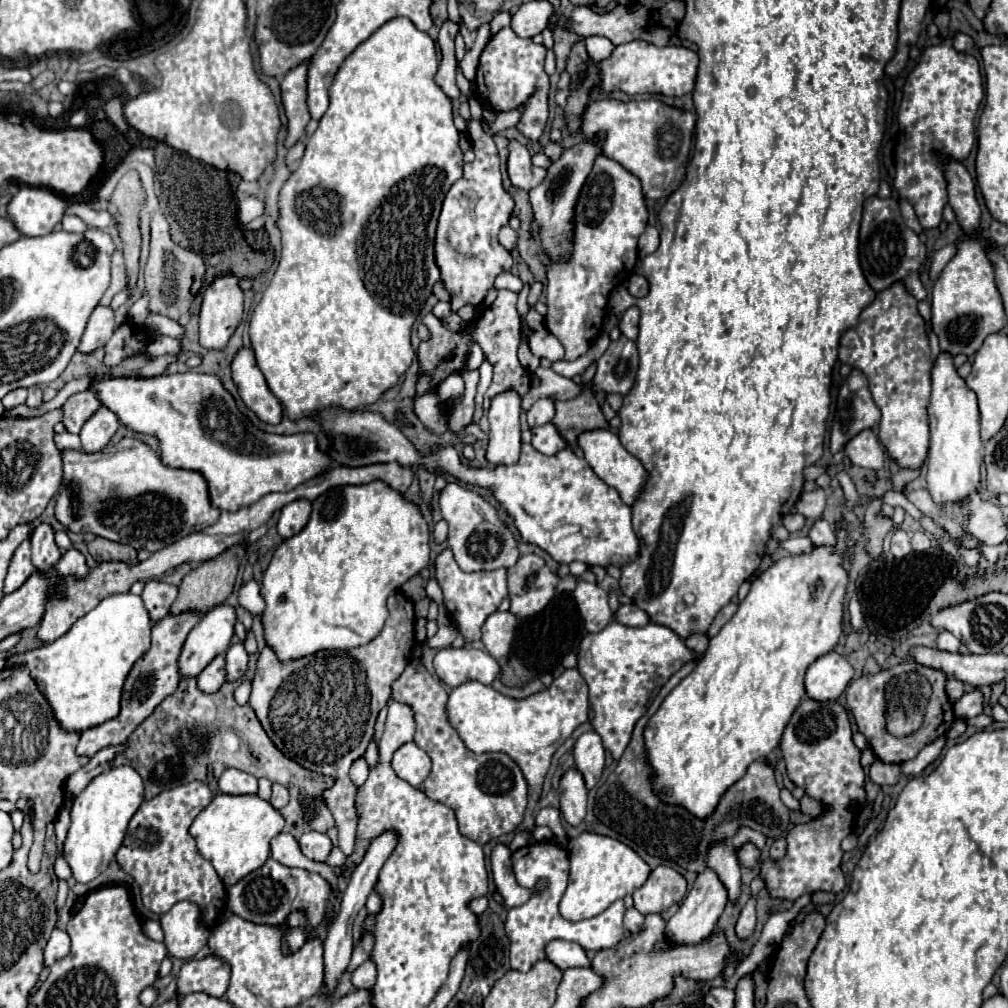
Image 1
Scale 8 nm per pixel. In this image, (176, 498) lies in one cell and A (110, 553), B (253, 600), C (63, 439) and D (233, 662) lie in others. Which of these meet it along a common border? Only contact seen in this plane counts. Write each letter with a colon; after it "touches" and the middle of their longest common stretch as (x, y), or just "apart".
A: touches (117, 542)
B: apart
C: touches (71, 448)
D: apart

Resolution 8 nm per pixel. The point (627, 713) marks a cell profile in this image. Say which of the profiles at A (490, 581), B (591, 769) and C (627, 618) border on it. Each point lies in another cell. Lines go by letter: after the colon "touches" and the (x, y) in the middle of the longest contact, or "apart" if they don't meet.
A: apart
B: touches (601, 739)
C: touches (630, 625)

